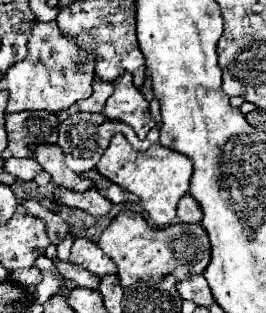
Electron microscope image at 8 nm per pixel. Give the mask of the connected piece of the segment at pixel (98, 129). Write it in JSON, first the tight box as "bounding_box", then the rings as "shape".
{"bounding_box":[58,113,160,173],"shape":[[[76,113],[76,115],[72,115],[70,119],[66,119],[64,123],[58,125],[58,135],[60,135],[58,145],[62,147],[62,151],[64,151],[64,155],[66,155],[66,157],[64,157],[66,165],[68,165],[74,173],[84,173],[84,171],[88,171],[88,169],[96,169],[96,163],[100,161],[102,153],[106,151],[106,147],[108,147],[112,135],[122,133],[122,135],[130,141],[130,145],[132,145],[136,151],[146,151],[150,145],[158,143],[158,131],[160,131],[160,129],[154,127],[154,129],[146,135],[144,141],[138,141],[138,137],[134,137],[134,131],[132,131],[126,123],[120,123],[120,121],[116,121],[116,119],[108,119],[108,117],[102,115],[102,113],[98,113],[98,115]]]}

